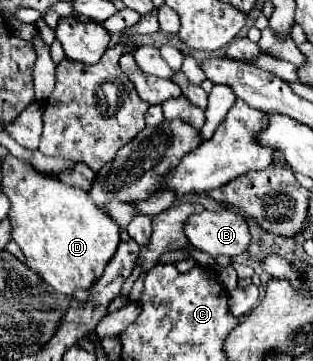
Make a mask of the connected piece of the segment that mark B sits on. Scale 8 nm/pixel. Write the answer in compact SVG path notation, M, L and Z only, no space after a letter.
M235 210L193 214L185 224L185 236L201 250L215 256L239 256L249 248L251 234L247 220Z

